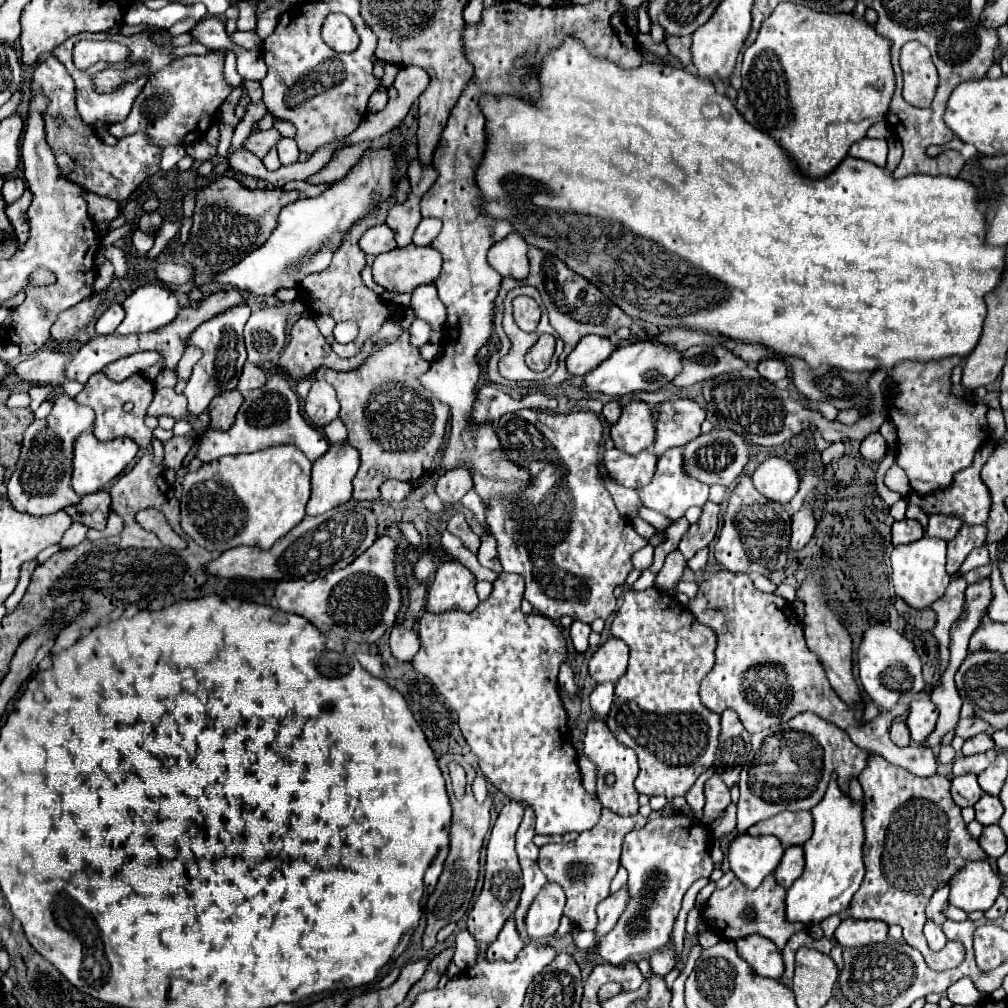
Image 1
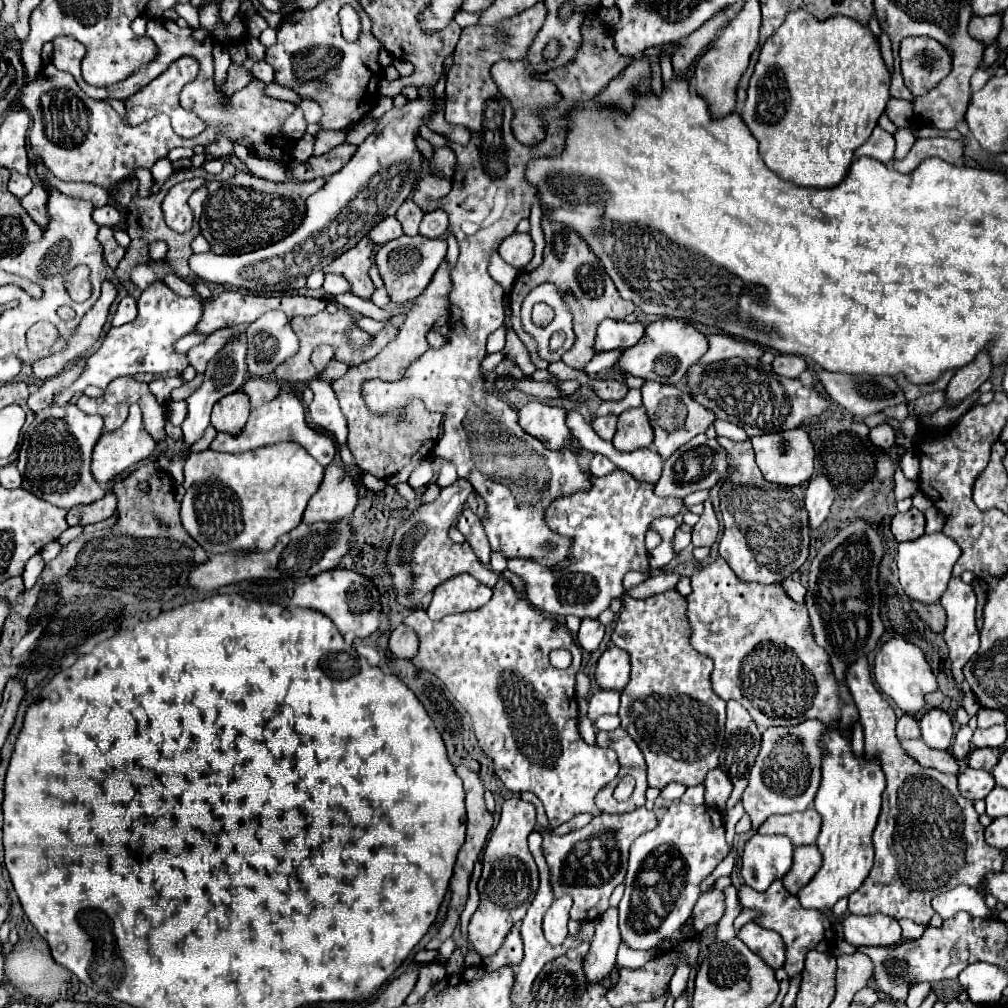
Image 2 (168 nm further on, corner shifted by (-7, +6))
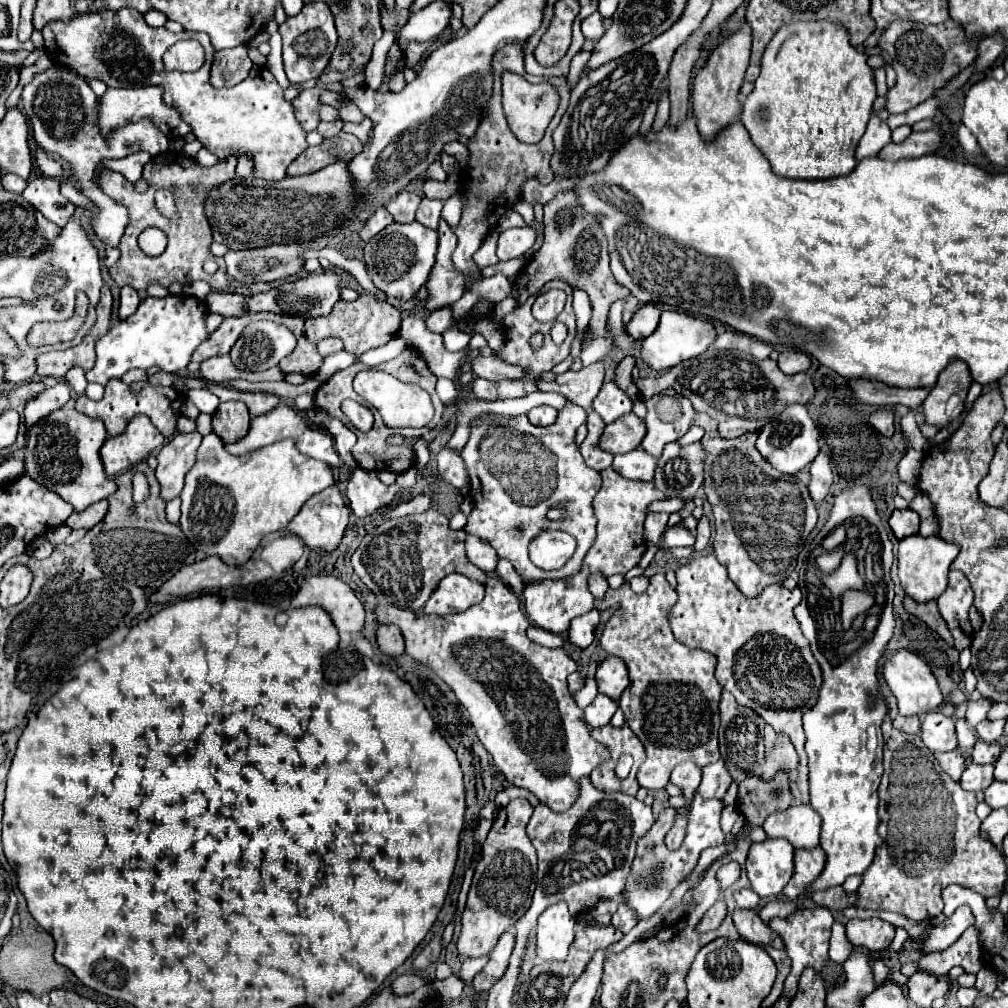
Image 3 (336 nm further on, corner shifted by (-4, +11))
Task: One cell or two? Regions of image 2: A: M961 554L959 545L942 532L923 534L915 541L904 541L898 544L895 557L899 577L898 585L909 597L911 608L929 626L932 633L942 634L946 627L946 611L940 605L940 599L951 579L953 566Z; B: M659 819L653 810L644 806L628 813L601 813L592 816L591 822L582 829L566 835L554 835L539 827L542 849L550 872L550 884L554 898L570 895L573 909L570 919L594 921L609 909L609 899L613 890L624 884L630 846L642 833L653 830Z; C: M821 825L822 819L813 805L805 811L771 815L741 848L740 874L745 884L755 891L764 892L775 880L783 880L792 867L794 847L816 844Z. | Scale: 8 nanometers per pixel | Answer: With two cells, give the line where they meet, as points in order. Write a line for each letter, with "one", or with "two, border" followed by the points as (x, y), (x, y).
A: two, border (910, 600), (914, 599), (925, 604), (939, 602)
B: one
C: two, border (757, 832), (767, 835), (783, 834), (794, 846)

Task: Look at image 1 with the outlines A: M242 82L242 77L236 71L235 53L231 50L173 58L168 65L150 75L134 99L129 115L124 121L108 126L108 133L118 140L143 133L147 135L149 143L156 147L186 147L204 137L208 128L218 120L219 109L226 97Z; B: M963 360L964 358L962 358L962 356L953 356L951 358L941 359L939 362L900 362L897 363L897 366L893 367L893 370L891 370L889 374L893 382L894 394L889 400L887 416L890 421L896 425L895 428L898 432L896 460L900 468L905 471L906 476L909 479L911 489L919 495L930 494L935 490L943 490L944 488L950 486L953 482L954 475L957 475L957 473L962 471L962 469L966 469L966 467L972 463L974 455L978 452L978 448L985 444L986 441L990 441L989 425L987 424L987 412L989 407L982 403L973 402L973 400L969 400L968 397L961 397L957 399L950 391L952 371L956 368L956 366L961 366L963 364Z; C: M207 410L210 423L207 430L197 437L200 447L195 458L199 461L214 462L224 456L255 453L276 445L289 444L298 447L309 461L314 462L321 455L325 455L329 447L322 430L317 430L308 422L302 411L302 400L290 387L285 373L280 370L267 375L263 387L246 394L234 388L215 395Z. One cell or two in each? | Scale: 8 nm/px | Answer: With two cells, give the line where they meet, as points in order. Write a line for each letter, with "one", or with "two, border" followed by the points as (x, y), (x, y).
A: two, border (225, 50), (222, 75), (223, 79), (232, 88)
B: one
C: two, border (244, 394), (241, 405), (234, 415), (233, 422), (227, 428), (208, 428)

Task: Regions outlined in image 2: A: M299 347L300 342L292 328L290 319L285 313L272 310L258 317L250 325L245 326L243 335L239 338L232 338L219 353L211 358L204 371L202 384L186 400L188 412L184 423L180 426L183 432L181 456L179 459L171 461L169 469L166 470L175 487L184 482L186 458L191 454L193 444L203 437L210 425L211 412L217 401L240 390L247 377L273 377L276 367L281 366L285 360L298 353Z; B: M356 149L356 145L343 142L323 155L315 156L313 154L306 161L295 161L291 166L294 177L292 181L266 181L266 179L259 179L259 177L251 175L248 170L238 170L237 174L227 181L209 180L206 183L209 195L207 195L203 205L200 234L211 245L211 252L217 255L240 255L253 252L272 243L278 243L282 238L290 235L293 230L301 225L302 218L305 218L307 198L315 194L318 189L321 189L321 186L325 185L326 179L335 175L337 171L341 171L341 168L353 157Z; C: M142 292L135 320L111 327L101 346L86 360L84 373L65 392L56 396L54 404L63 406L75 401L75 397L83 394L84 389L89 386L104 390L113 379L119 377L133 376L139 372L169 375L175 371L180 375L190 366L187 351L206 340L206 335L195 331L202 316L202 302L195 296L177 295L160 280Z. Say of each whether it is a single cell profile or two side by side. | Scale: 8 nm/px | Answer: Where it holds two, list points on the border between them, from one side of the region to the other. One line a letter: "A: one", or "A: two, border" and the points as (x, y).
A: two, border (243, 335), (246, 343), (245, 361), (248, 376)
B: two, border (325, 179), (318, 177), (305, 181), (294, 180)
C: two, border (195, 331), (188, 332), (174, 345), (178, 352), (186, 354)

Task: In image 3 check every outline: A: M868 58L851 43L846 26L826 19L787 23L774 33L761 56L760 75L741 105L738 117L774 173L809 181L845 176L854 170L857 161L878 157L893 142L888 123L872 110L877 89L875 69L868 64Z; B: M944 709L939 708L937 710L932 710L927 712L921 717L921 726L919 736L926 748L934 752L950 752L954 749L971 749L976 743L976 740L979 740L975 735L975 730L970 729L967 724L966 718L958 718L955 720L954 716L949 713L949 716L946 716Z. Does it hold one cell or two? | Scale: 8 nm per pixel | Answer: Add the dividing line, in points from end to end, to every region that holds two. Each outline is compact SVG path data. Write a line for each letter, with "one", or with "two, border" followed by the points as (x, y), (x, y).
A: two, border (873, 114), (865, 125), (865, 129), (854, 150), (854, 156), (857, 160)
B: two, border (955, 720), (954, 728), (956, 730), (957, 748)

